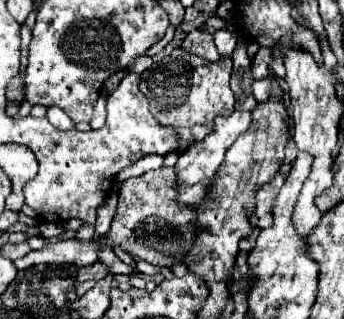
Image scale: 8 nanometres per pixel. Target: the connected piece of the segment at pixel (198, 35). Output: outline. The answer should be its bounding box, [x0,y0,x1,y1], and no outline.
[182,29,218,61]

